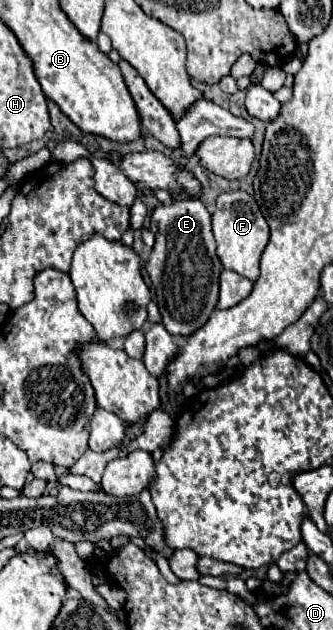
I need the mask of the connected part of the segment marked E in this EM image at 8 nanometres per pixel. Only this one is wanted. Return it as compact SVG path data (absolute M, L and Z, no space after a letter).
M174 198L168 204L158 204L150 216L150 232L158 238L146 262L146 272L156 288L156 302L162 314L162 324L174 336L186 336L206 324L218 302L218 276L222 264L216 256L216 240L212 236L212 216L204 202L192 198Z

